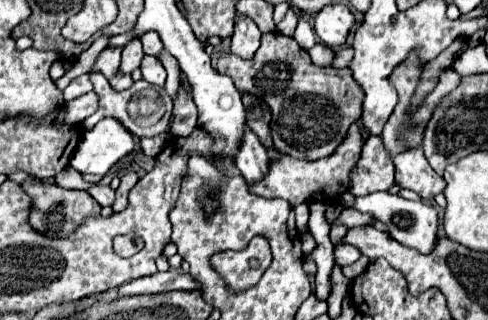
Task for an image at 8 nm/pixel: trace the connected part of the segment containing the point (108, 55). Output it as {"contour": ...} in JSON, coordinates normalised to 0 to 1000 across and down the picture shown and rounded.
{"contour":[[[219,144],[219,150],[203,169],[203,181],[195,188],[195,200],[191,200],[191,213],[182,219],[182,231],[186,231],[186,225],[203,225],[203,231],[211,231],[215,244],[232,244],[236,225],[240,225],[240,213],[244,213],[244,194],[248,194],[248,150]]]}

